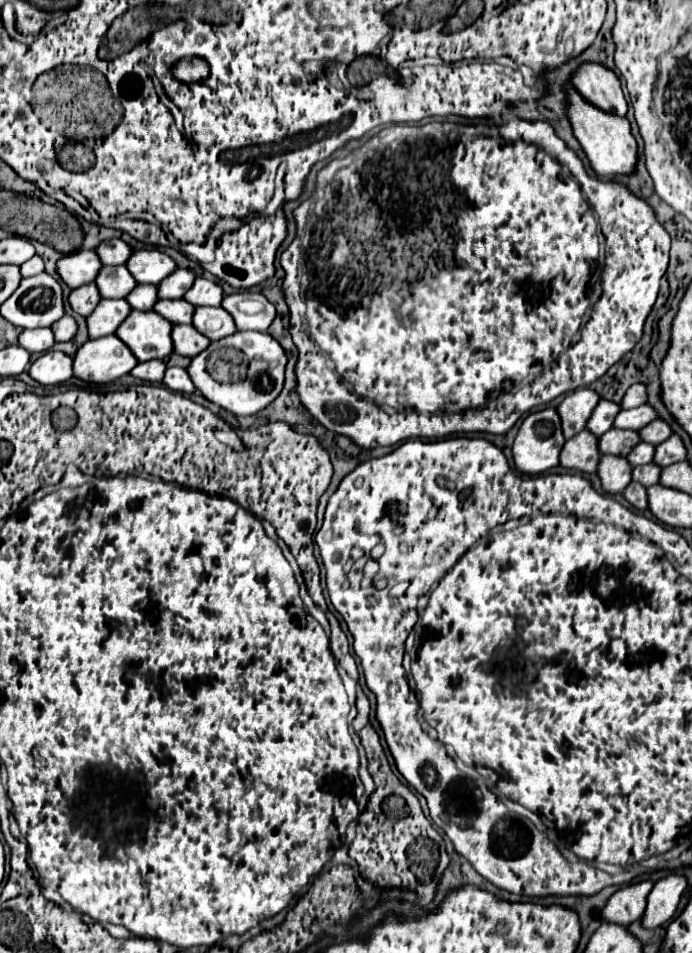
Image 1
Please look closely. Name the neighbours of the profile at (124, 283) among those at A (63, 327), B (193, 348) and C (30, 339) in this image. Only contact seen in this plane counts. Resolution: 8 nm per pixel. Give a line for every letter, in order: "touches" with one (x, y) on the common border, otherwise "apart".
A: apart
B: apart
C: apart

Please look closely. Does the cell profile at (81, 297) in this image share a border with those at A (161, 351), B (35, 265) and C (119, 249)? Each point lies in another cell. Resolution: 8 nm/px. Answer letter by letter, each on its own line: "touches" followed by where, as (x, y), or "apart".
A: apart
B: apart
C: apart

